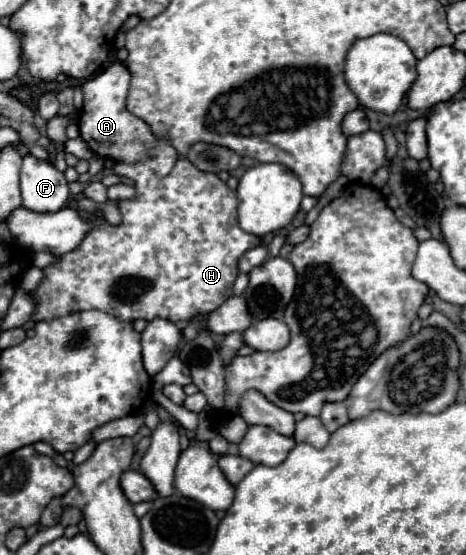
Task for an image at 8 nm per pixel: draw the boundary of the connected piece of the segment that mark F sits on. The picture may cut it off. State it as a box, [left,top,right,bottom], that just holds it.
[20,155,70,213]

